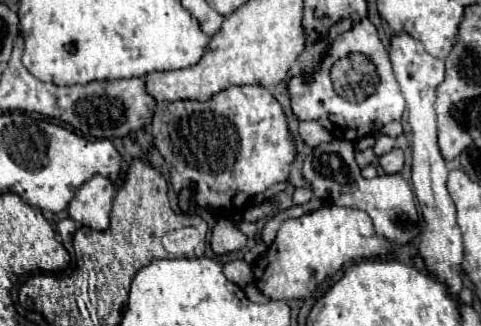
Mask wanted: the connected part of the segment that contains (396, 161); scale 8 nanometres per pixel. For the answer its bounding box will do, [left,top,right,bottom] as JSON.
[379,148,403,174]

